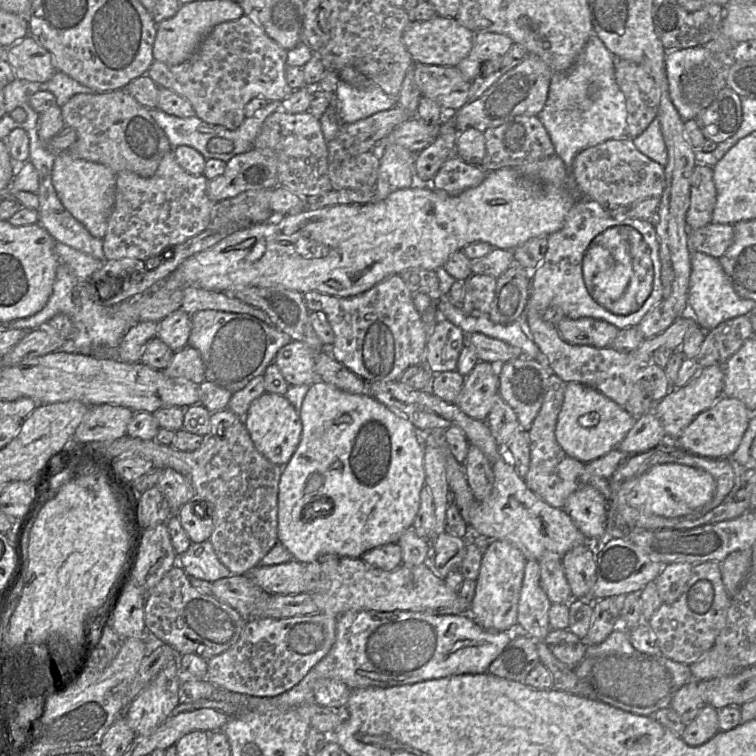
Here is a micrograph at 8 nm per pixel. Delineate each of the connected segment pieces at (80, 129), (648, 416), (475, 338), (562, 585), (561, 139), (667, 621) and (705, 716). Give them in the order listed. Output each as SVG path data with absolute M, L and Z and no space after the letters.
M126 89L94 94L78 93L61 107L65 125L76 131L76 140L67 151L76 158L103 164L116 174L131 171L144 178L152 177L163 156L172 151L173 147L149 110L128 94Z
M651 410L636 418L634 426L617 447L628 455L634 455L654 449L664 442L666 442L664 428Z
M481 333L467 335L466 343L473 347L480 361L495 365L523 356L519 348Z
M545 551L538 560L540 584L552 604L568 604L572 599L561 558L555 552Z
M592 34L572 67L564 72L552 74L546 103L537 116L550 136L555 153L569 170L575 157L583 150L608 140L628 137L626 99L615 79L614 59L614 54Z
M721 563L693 565L690 579L680 597L673 603L662 603L647 621L655 633L663 656L690 665L702 658L713 646L727 621L730 596L721 576Z
M705 705L693 721L686 725L681 736L689 746L700 746L708 742L720 731L718 711L710 705Z

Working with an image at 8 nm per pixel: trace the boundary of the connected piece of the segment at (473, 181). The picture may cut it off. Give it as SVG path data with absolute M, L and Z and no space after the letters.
M455 154L441 166L431 186L449 195L458 195L480 185L486 174L480 166L469 164Z

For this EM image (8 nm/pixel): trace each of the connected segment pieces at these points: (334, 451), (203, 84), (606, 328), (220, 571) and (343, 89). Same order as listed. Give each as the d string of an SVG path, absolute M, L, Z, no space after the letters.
M316 379L310 385L303 399L299 417L302 422L301 439L291 459L283 467L278 484L278 542L285 546L293 558L300 563L313 563L326 556L361 558L365 552L373 548L397 543L401 535L409 528L412 528L420 507L420 493L425 485L423 434L406 418L392 412L369 394L347 393L319 379Z
M242 15L237 20L216 25L186 61L170 66L154 60L146 75L159 87L167 88L188 100L196 116L202 121L224 126L228 130L235 130L246 118L244 108L251 99L264 98L267 101L283 101L293 92L285 79L286 58L285 49L269 38L247 16Z
M564 318L557 326L564 341L573 345L609 347L619 333L614 325L594 318Z
M209 540L191 542L186 552L178 557L178 564L189 577L211 583L232 576L230 570L220 562Z
M339 79L335 104L343 122L352 124L391 109L397 104L397 97L387 95L376 84L359 89Z

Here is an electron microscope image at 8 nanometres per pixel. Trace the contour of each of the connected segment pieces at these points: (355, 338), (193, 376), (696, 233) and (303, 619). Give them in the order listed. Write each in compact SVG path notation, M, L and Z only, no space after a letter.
M391 275L369 290L351 297L337 297L317 291L303 294L309 312L323 312L334 332L334 342L327 349L331 356L357 377L368 382L394 382L410 366L424 362L428 328L415 308L413 294L400 275Z
M190 345L174 352L170 364L161 371L167 377L185 378L195 384L200 384L205 380L204 364L200 352Z
M710 222L702 228L689 231L689 245L693 251L702 252L716 259L720 258L732 244L732 224Z
M322 613L290 618L249 619L239 640L228 650L207 661L207 679L218 690L254 697L280 695L296 686L307 673L329 652L336 639L337 617Z

